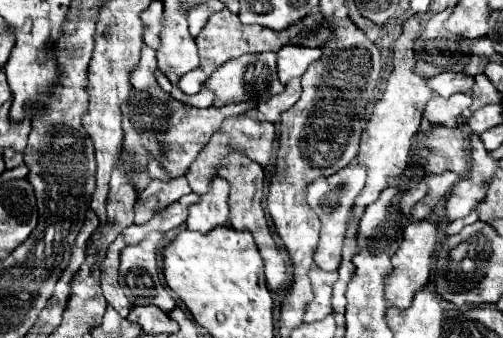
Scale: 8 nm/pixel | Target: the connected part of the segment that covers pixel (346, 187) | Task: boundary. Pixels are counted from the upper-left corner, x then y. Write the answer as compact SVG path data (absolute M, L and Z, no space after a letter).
M352 161L350 167L338 171L336 175L320 177L320 179L312 181L308 187L308 205L316 211L316 215L320 217L320 223L322 223L320 241L314 251L314 263L322 271L336 271L340 265L340 251L342 251L342 241L344 241L344 231L346 231L346 219L350 217L354 199L358 197L358 193L364 187L364 179L366 179L366 169L358 167L358 163Z

